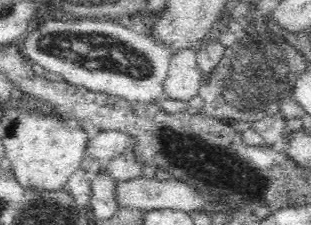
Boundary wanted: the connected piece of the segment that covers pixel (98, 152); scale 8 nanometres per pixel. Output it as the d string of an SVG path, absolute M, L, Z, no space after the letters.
M100 131L97 136L90 138L87 157L103 163L133 151L137 144L136 137L130 134L119 131Z

